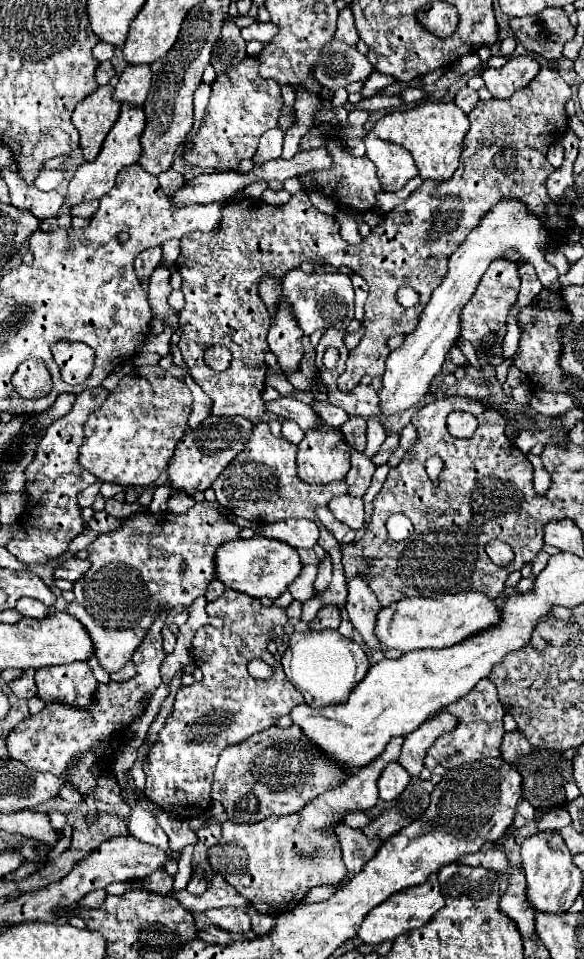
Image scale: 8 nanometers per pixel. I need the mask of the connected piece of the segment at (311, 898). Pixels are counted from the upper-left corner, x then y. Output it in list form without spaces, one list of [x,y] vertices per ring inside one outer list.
[[[338,883],[338,885],[320,885],[320,887],[314,887],[308,891],[308,895],[302,899],[302,901],[308,901],[308,903],[322,903],[326,901],[332,893],[336,893],[336,889],[340,889],[344,883]]]

